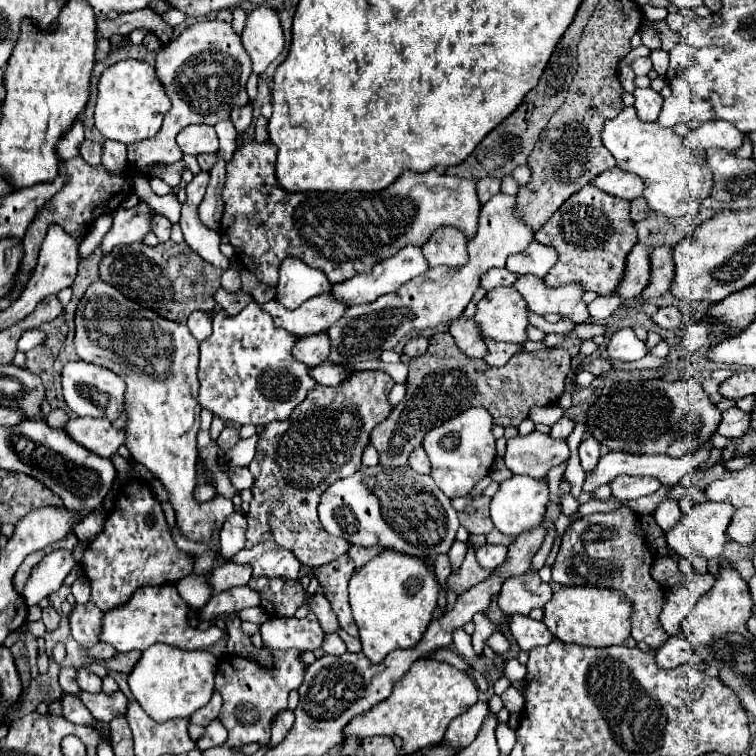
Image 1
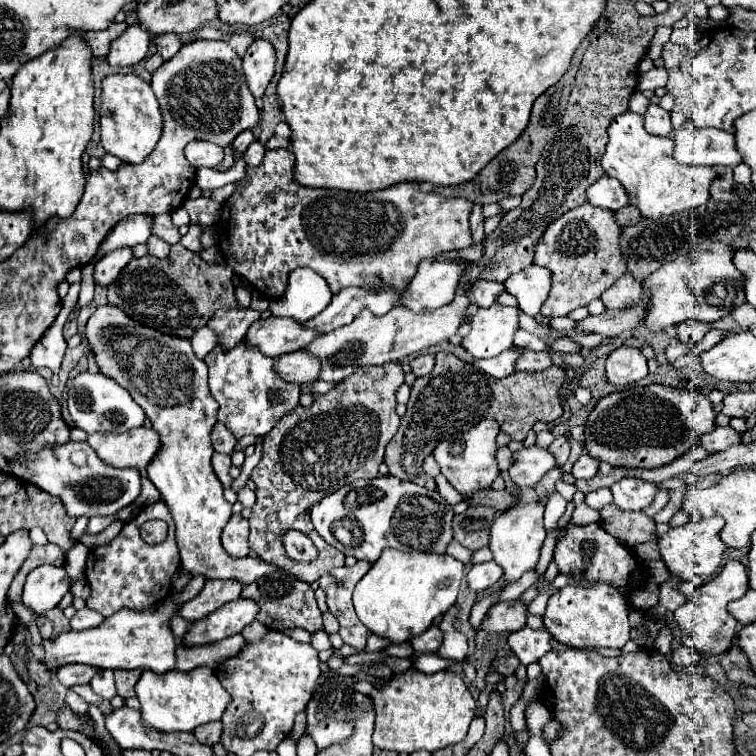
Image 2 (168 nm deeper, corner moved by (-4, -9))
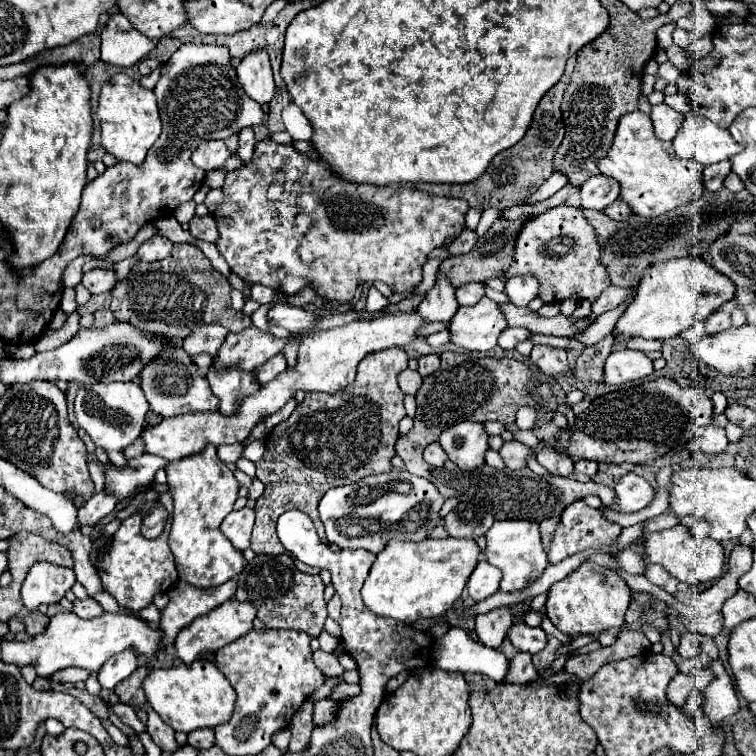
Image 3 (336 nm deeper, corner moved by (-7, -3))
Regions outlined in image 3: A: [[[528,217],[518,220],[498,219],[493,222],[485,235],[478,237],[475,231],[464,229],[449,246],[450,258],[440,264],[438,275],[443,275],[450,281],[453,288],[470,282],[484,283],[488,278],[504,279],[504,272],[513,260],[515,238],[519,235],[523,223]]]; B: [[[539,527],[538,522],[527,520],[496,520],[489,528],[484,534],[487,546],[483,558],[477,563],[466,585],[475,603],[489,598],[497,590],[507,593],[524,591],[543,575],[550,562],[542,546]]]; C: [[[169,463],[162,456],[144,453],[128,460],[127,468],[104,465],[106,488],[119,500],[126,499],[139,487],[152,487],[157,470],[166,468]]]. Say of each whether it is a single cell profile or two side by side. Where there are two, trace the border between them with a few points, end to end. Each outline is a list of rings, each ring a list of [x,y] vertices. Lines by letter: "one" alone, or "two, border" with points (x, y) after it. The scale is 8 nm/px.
A: two, border (478, 237), (474, 245), (466, 253), (451, 257)
B: two, border (482, 558), (500, 571), (499, 589)
C: one

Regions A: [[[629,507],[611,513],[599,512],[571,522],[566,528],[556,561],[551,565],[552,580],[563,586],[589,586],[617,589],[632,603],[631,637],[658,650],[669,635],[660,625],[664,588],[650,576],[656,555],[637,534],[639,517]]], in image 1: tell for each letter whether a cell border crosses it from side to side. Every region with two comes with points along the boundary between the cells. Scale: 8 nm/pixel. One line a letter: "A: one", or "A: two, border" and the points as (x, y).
A: one

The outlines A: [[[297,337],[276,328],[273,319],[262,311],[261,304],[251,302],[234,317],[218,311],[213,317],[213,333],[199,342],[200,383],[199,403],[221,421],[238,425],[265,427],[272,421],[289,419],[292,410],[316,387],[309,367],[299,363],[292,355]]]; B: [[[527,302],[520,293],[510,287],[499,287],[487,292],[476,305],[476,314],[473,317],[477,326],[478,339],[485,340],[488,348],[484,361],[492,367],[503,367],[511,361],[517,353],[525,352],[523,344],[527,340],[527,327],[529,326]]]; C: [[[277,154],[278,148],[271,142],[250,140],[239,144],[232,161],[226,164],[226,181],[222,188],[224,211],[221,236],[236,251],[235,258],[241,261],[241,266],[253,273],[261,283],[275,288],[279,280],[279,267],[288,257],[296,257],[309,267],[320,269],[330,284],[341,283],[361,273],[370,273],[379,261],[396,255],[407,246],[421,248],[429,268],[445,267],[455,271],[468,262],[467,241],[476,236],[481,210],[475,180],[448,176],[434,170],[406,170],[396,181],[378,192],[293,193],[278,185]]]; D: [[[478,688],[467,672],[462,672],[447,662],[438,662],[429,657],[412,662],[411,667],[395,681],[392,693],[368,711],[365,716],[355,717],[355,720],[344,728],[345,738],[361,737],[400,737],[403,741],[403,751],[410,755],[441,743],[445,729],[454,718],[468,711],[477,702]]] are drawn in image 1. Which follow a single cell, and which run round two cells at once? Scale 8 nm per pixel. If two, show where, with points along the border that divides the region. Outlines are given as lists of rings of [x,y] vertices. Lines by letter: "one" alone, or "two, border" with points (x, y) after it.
A: one
B: two, border (485, 340), (520, 342), (522, 344)
C: two, border (467, 240), (455, 228), (441, 227), (421, 248)
D: one

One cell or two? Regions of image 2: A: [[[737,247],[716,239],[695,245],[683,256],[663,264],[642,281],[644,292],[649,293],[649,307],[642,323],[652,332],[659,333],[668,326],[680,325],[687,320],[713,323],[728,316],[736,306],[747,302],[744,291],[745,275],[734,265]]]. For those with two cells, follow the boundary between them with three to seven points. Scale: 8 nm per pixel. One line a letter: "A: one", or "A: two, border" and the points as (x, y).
A: one

